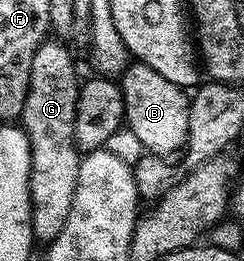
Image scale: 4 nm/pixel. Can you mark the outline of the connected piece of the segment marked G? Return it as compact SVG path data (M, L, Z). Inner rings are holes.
M46 40L35 52L31 60L27 100L19 119L31 148L29 191L33 205L33 236L42 244L54 242L67 224L67 212L71 212L75 200L75 184L81 163L75 140L79 77L65 46L68 45L61 40Z

